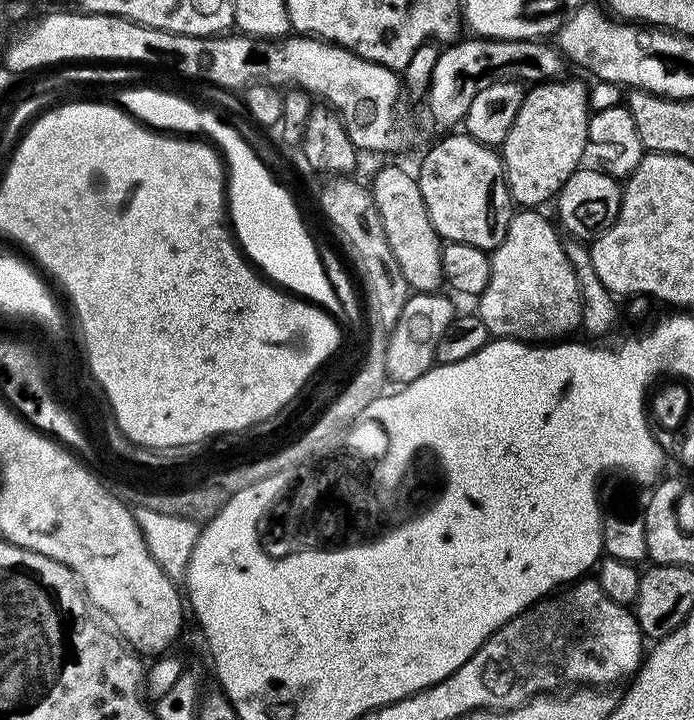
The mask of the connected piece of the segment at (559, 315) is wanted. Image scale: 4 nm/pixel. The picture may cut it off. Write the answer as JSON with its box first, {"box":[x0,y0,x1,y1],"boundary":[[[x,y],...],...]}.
{"box":[476,209,582,342],"boundary":[[[519,209],[513,213],[507,226],[506,238],[491,251],[491,274],[476,302],[476,315],[484,322],[491,337],[525,342],[554,342],[571,335],[571,331],[581,325],[582,300],[575,271],[564,254],[561,237],[555,231],[555,225],[552,226],[539,209]]]}

